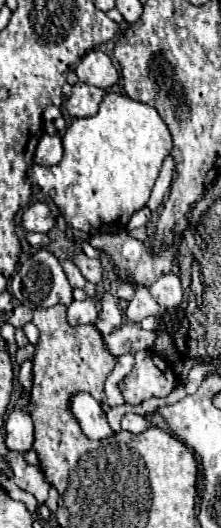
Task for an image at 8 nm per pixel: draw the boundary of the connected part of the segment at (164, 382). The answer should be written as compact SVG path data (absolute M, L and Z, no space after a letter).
M138 351L136 353L136 365L134 371L124 379L126 387L122 391L122 395L126 397L128 405L140 405L142 401L150 399L150 397L166 397L172 393L172 389L178 385L178 377L174 375L174 371L152 351Z

